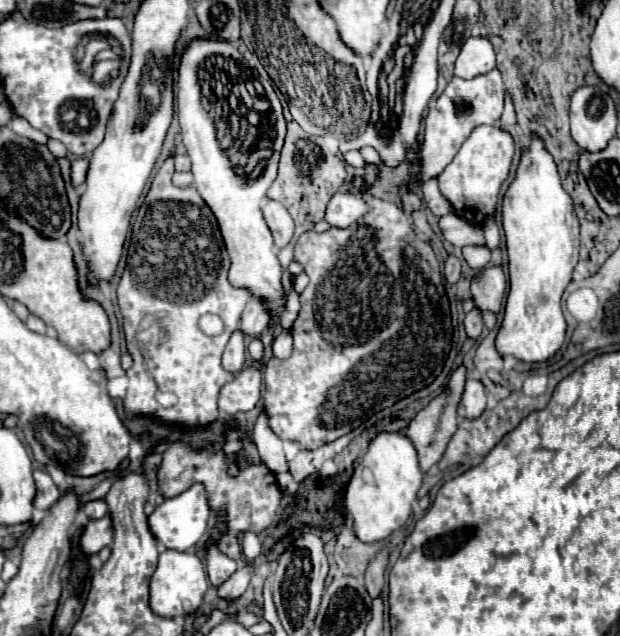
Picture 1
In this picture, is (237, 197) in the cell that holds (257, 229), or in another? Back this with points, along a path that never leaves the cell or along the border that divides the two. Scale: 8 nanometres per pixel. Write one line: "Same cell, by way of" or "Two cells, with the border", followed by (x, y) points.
Same cell, by way of (245, 213)

